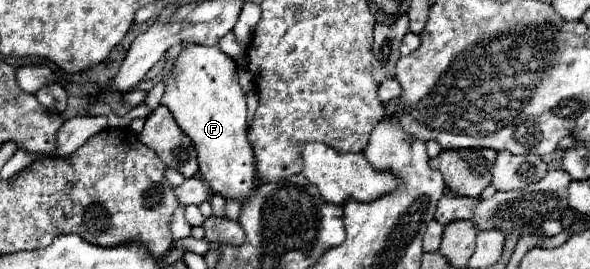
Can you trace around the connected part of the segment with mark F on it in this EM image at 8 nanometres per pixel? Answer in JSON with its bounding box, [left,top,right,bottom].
[160,41,258,201]

